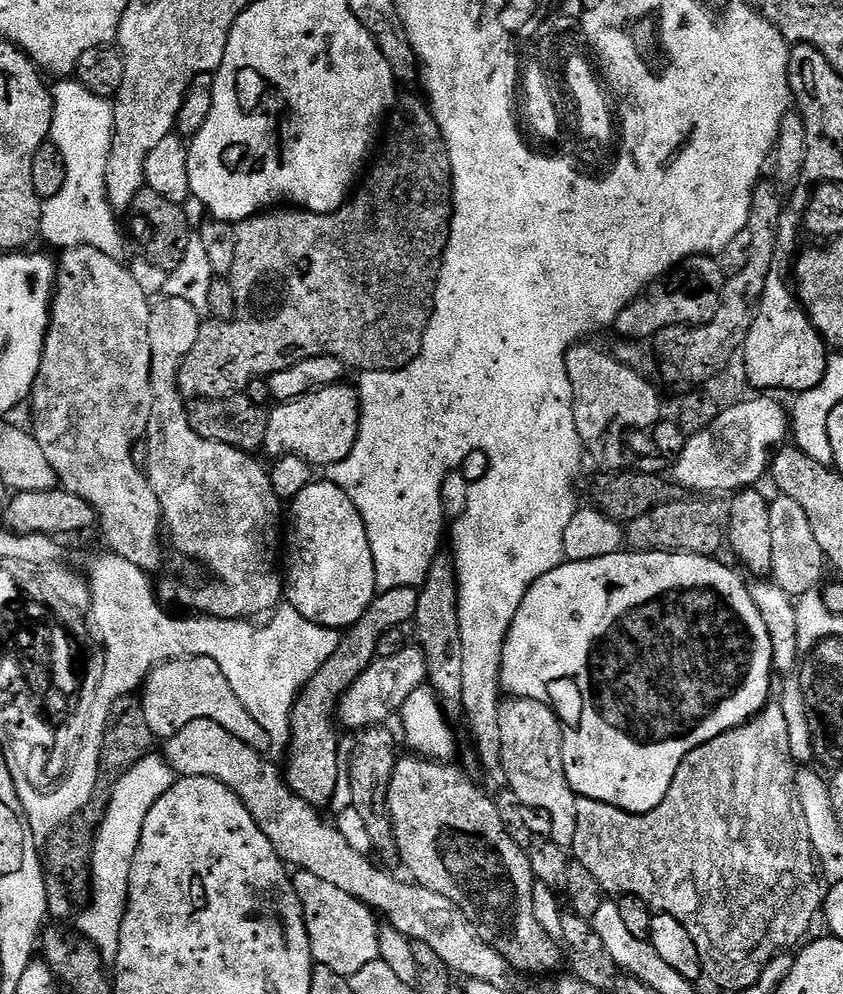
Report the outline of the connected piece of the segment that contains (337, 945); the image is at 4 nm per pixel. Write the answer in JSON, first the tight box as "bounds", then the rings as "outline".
{"bounds":[292,870,381,978],"outline":[[[303,870],[292,876],[292,885],[302,902],[312,959],[316,964],[334,970],[334,974],[350,978],[358,974],[362,966],[370,966],[370,962],[380,959],[381,925],[376,924],[378,916],[373,909],[346,894],[346,890],[338,890],[338,886]]]}

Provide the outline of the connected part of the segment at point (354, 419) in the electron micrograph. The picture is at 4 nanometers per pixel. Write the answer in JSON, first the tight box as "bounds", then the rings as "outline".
{"bounds":[263,382,360,466],"outline":[[[341,382],[320,388],[316,392],[308,392],[297,400],[285,400],[275,405],[276,409],[268,412],[268,429],[264,439],[263,451],[269,452],[269,457],[282,455],[301,456],[313,466],[327,466],[342,462],[354,450],[354,442],[358,438],[360,425],[360,394],[355,387],[347,388],[347,383]]]}

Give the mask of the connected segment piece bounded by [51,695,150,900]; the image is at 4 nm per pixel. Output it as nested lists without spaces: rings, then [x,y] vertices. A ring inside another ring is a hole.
[[[130,695],[123,696],[121,700],[114,702],[105,734],[105,745],[102,746],[104,772],[103,779],[99,782],[99,789],[95,792],[95,803],[88,805],[87,811],[80,815],[79,822],[57,832],[55,839],[52,840],[52,868],[64,877],[65,883],[69,885],[78,900],[88,896],[88,852],[92,852],[92,832],[96,832],[96,824],[100,824],[100,817],[104,816],[104,804],[105,800],[108,800],[109,784],[112,784],[116,776],[128,768],[128,764],[132,764],[136,757],[149,755],[148,740],[150,741],[150,733],[143,718],[141,701],[135,695]]]

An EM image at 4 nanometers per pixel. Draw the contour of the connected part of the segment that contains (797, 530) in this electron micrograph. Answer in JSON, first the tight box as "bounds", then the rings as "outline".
{"bounds":[768,495,826,598],"outline":[[[777,495],[775,499],[768,506],[770,538],[774,542],[770,576],[787,596],[799,598],[802,594],[815,592],[821,587],[820,579],[824,576],[826,561],[822,554],[822,546],[818,546],[810,521],[806,519],[806,510],[802,510],[802,506],[794,502],[794,498]]]}

